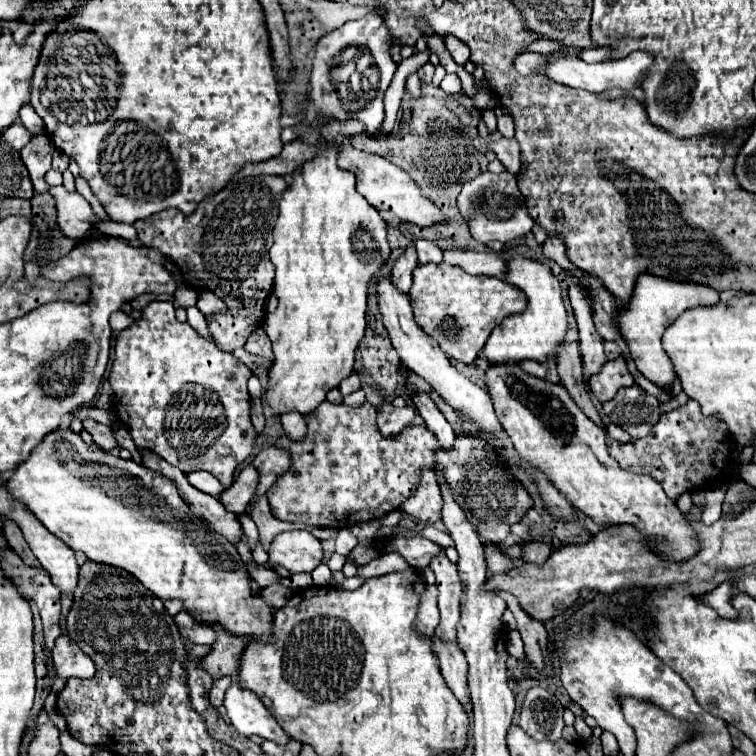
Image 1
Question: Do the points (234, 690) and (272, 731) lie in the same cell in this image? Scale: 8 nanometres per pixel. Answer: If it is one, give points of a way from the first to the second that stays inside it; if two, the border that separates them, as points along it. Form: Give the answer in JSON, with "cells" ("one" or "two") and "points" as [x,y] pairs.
{"cells":"one","points":[[243,711]]}

